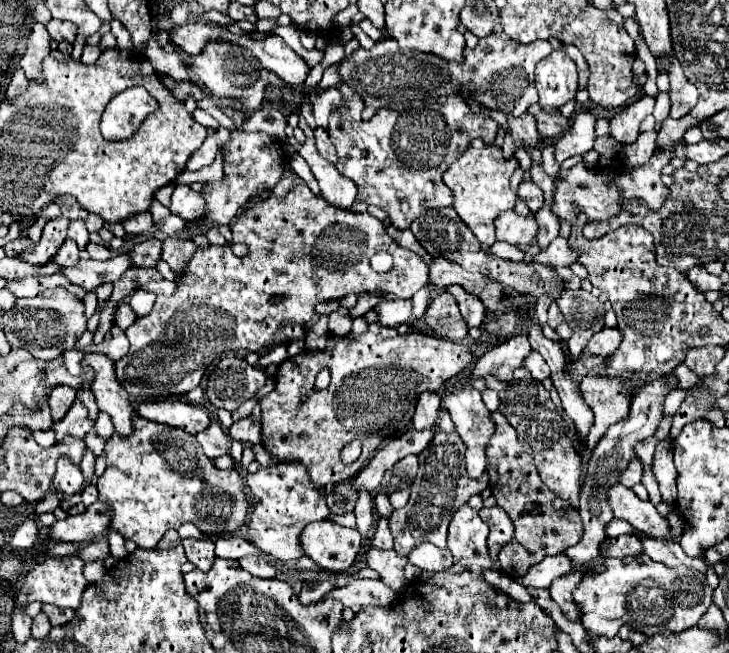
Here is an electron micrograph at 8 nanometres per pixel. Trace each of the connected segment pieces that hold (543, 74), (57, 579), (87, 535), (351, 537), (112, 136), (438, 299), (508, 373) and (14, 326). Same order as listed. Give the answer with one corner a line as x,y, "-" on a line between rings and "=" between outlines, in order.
553,50
535,68
535,88
539,92
539,106
545,112
559,110
575,98
577,68
575,62
563,52
=
49,556
47,560
35,564
23,576
23,586
15,598
17,604
25,606
29,602
39,600
39,602
49,602
49,604
61,606
61,608
73,608
73,610
79,608
83,590
87,588
87,580
83,576
83,560
77,556
65,556
63,562
55,562
55,558
61,558
61,556
=
95,502
85,508
83,514
67,516
65,520
57,520
51,526
49,540
51,542
91,542
93,538
105,534
109,530
113,512
109,512
109,506
105,502
=
329,520
311,522
301,544
305,554
325,570
347,570
361,548
361,534
355,528
345,528
=
133,86
117,94
101,118
101,134
109,142
129,140
143,120
159,108
157,100
143,86
=
441,292
431,300
425,312
425,322
437,336
445,340
461,342
467,336
467,324
457,308
455,298
449,292
=
521,332
501,342
499,346
491,348
483,358
479,358
475,364
473,376
483,378
487,372
493,372
495,378
509,382
513,378
513,370
523,366
529,352
531,352
531,346
527,340
527,332
=
63,286
55,290
45,290
43,294
27,300
19,298
13,310
7,310
3,314
3,330
7,334
7,340
11,348
27,348
31,346
57,346
57,352
61,354
63,350
73,350
75,340
87,330
87,316
85,316
85,306
83,300
67,292

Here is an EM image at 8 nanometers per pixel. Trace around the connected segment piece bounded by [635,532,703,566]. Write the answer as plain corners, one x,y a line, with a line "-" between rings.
635,532
635,536
641,540
643,554
651,556
657,562
663,562
667,566
703,564
701,558
689,558
689,556
685,556
685,552
683,552
683,548
679,546
677,540
657,540
657,538
651,538
651,536
641,536
639,532

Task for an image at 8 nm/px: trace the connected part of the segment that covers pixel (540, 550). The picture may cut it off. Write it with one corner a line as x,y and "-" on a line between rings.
491,412
495,422
495,432
487,444
487,460
489,468
487,474
491,478
489,488
491,496
495,496
497,506
503,508
509,518
513,520
515,532
509,544
501,548
499,562
503,574
509,578
523,576
527,568
541,562
545,556
565,552
569,546
577,544
583,536
583,524
579,516
579,508
569,508
565,500
555,496
539,478
533,458
523,450
521,442
517,440
515,428
507,422
507,418
499,412

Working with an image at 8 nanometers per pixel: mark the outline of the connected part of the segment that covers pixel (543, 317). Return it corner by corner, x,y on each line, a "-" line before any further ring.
545,296
545,298
539,298
539,300
537,300
535,312
537,312
537,320
539,320
541,326
547,322
547,308
551,306
553,300
555,300
555,298
551,298
551,296

